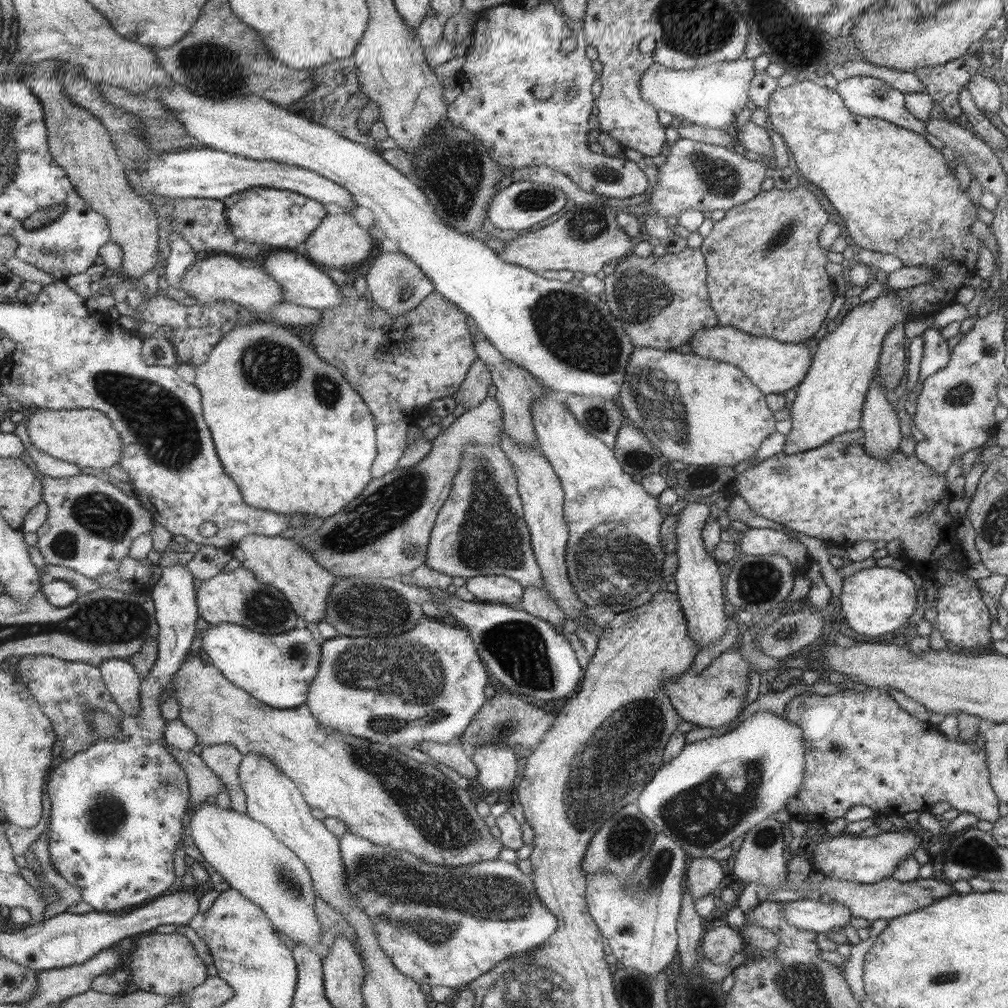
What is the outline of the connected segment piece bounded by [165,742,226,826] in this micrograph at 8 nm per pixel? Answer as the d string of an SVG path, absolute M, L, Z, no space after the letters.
M165 742L165 745L167 751L169 751L169 755L173 756L177 765L187 775L190 799L188 800L188 808L185 810L185 818L183 818L183 824L186 826L191 809L197 808L199 803L205 801L207 796L215 797L221 791L226 792L226 789L211 769L206 767L200 760L199 756L196 756L191 751L173 750L172 746L169 746L167 742Z

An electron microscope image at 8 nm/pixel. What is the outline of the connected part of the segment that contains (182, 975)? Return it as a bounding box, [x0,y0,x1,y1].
[128,930,209,997]

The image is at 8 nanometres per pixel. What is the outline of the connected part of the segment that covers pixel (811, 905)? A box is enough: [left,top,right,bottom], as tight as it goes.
[782,898,853,933]

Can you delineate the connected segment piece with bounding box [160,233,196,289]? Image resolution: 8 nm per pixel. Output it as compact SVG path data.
M177 233L168 234L169 252L165 259L164 277L165 282L160 286L169 285L169 288L179 288L181 276L185 274L185 269L189 268L195 260L192 246Z

